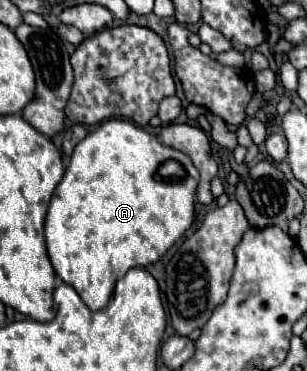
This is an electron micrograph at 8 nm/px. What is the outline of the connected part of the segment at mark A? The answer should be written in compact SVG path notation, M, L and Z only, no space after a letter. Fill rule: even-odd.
M112 118L101 123L74 147L70 165L50 199L46 247L58 277L76 289L90 311L104 309L116 291L116 281L123 279L128 269L156 263L192 225L198 179L198 169L186 153L162 145L132 121Z

